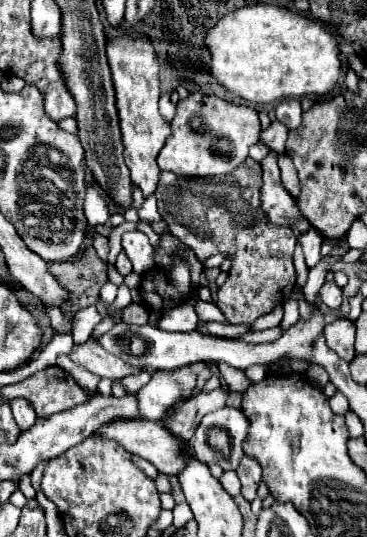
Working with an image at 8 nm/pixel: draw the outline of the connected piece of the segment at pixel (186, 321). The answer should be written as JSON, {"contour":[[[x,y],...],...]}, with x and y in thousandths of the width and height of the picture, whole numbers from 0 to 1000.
{"contour":[[[488,566],[460,581],[444,581],[428,607],[450,618],[526,618],[542,603],[531,574],[520,566]]]}

